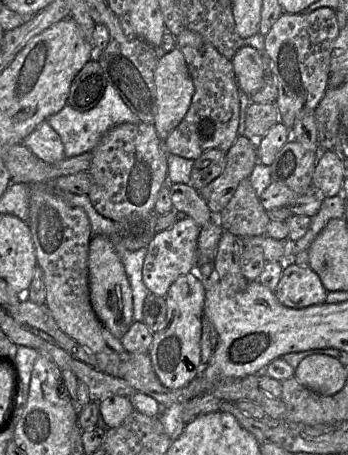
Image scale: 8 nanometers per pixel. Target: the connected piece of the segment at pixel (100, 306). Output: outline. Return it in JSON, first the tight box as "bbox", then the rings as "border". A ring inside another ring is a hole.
{"bbox":[89,235,134,339],"border":[[[96,235],[89,245],[89,290],[92,309],[98,320],[117,339],[121,339],[134,321],[132,288],[111,238]]]}

